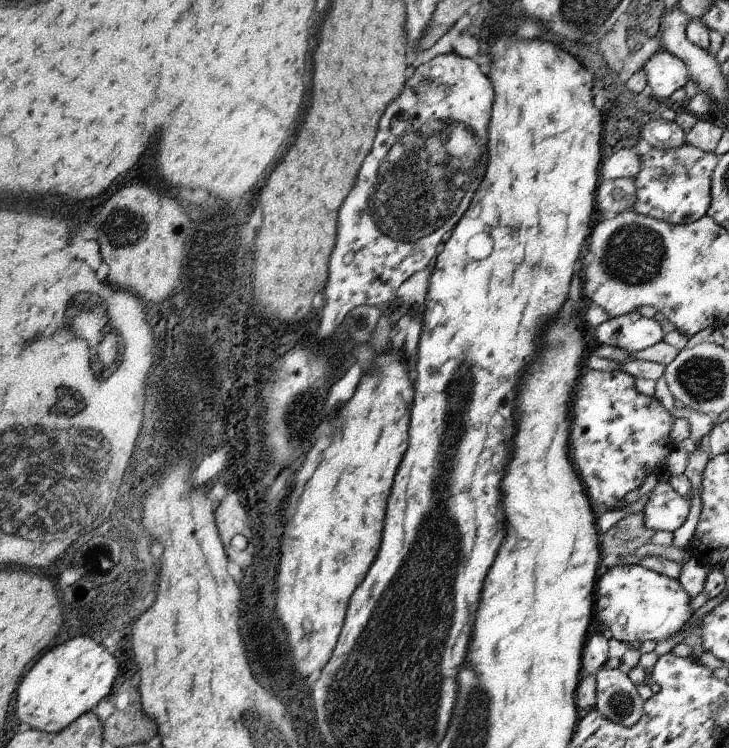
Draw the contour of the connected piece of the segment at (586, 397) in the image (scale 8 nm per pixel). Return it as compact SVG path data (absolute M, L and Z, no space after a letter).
M587 370L579 380L575 406L571 406L571 418L575 418L575 430L571 430L571 458L575 458L575 466L579 466L579 474L583 474L583 482L587 482L587 494L591 494L593 504L601 508L601 512L609 512L619 506L625 492L641 488L641 482L645 480L643 468L657 474L661 468L661 460L665 462L669 452L673 450L669 432L675 420L671 418L671 414L653 396L639 394L635 390L635 378L619 370Z

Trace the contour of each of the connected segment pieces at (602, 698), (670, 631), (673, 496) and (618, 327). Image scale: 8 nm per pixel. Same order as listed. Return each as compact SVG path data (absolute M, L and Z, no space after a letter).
M601 666L595 672L595 684L595 712L603 714L609 722L631 728L643 718L645 702L641 702L635 684L623 668L609 670Z
M689 558L689 562L681 566L677 580L637 564L619 564L607 568L599 578L595 616L601 622L601 628L607 626L611 632L611 640L619 640L623 644L645 640L661 642L661 638L671 638L675 632L679 632L693 616L691 600L695 600L703 590L709 572L711 568L699 564L695 558Z
M657 482L643 508L643 524L655 532L675 532L683 526L691 510L691 500L679 496L667 482Z
M625 314L599 324L595 328L595 340L599 346L619 348L631 354L659 344L663 340L663 328L653 318Z

